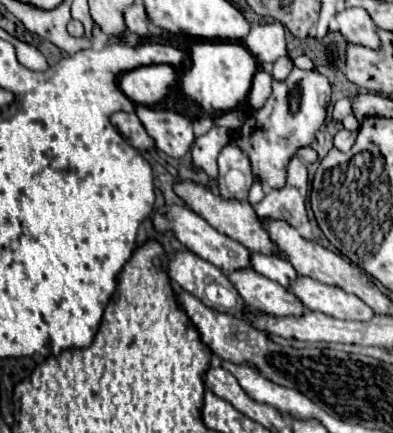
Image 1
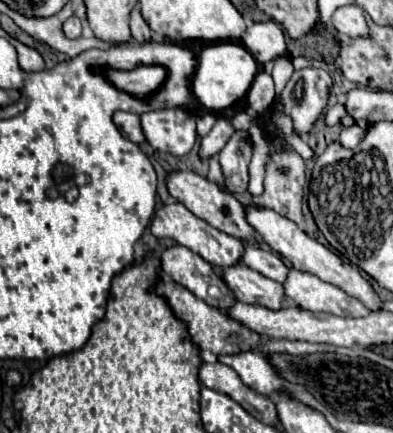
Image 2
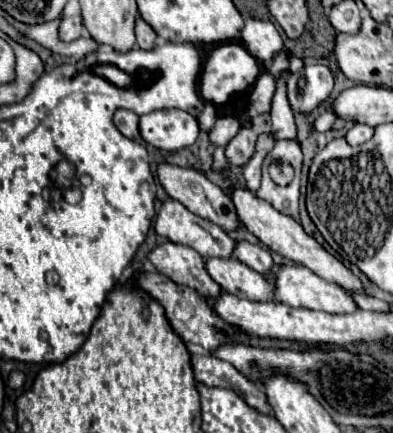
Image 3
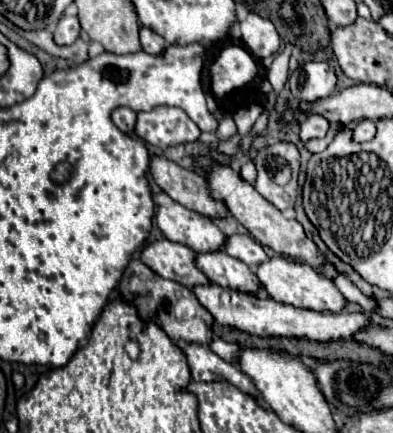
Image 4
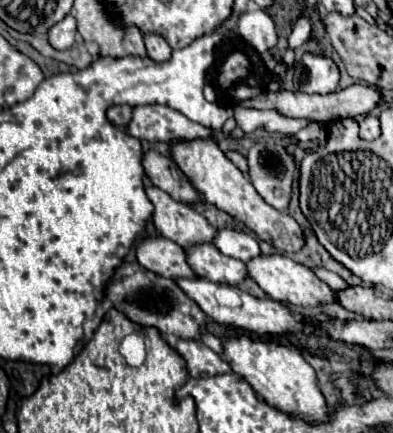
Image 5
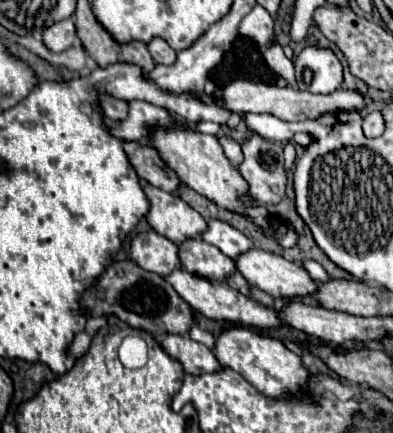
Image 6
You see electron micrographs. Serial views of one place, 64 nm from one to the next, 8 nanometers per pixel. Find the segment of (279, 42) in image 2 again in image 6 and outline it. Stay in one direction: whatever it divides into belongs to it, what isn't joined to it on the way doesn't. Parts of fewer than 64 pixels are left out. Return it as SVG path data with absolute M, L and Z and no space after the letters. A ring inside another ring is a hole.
M254 6L250 14L246 14L238 26L238 32L250 40L254 40L262 50L274 38L274 18L262 6Z

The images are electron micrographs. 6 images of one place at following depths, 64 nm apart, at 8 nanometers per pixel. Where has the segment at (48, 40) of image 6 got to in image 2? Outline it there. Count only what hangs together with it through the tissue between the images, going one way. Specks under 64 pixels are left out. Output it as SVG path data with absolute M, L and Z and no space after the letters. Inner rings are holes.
M72 16L72 18L68 18L64 22L64 34L68 38L78 38L82 34L82 24L80 24L80 20L76 16Z

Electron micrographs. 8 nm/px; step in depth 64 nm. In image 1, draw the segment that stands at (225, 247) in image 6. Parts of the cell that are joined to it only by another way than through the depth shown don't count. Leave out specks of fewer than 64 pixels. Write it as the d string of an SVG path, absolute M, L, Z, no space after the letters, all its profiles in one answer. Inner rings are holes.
M252 254L252 268L256 272L260 272L262 276L282 284L284 288L288 288L296 278L300 278L300 274L294 270L294 266L280 256L260 256L260 254Z

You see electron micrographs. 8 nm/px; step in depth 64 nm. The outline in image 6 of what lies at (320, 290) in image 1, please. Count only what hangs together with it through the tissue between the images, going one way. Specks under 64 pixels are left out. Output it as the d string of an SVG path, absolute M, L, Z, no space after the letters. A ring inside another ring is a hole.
M254 248L252 252L246 252L244 256L238 256L236 258L236 264L238 264L238 270L240 274L256 288L264 290L266 294L270 294L272 298L284 298L284 300L294 300L294 298L308 298L312 296L316 290L318 290L318 282L314 282L310 278L310 274L300 266L300 264L294 264L278 254L272 254L272 252L266 252L266 250L258 250Z

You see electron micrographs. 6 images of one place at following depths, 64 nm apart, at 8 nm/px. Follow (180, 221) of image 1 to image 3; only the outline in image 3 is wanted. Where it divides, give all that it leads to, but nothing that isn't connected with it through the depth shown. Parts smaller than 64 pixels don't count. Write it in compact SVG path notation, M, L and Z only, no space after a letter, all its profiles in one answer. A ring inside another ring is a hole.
M166 200L160 210L158 210L158 216L156 216L156 224L154 224L154 230L158 236L164 236L176 244L184 244L184 246L190 246L194 248L196 252L200 252L200 256L204 260L210 260L210 258L230 258L234 248L236 248L236 242L216 224L192 214L186 206L182 206L180 202L176 200Z

